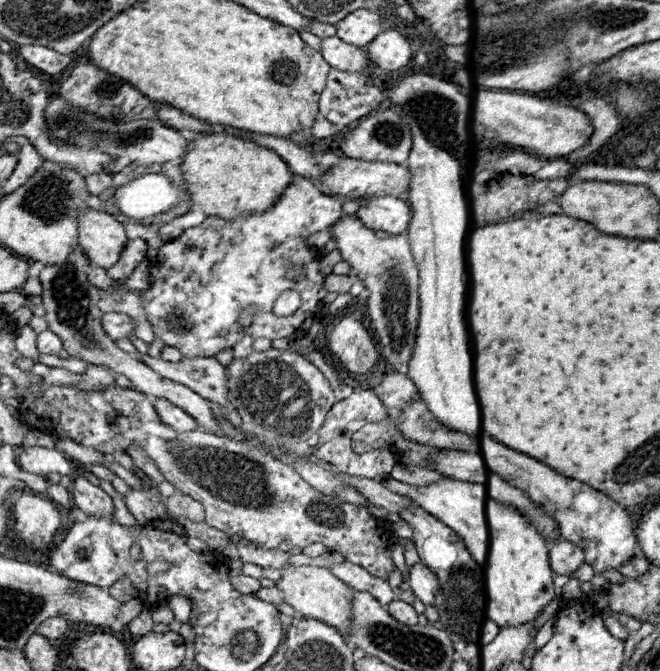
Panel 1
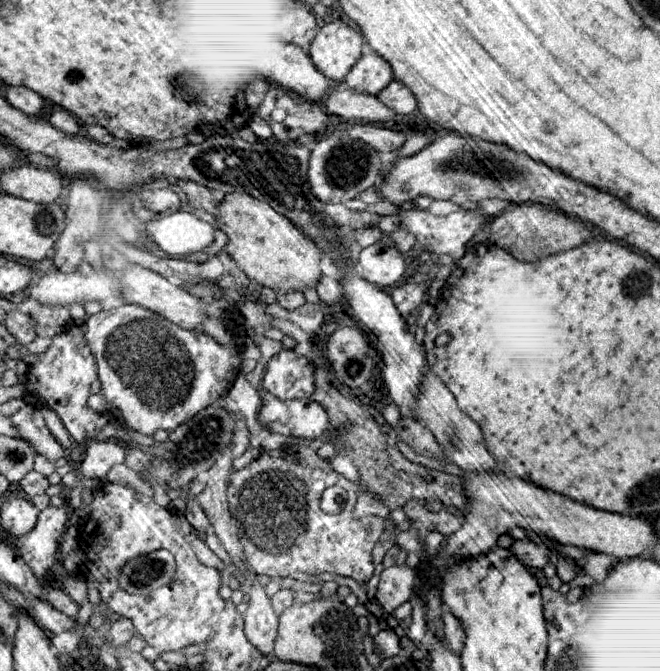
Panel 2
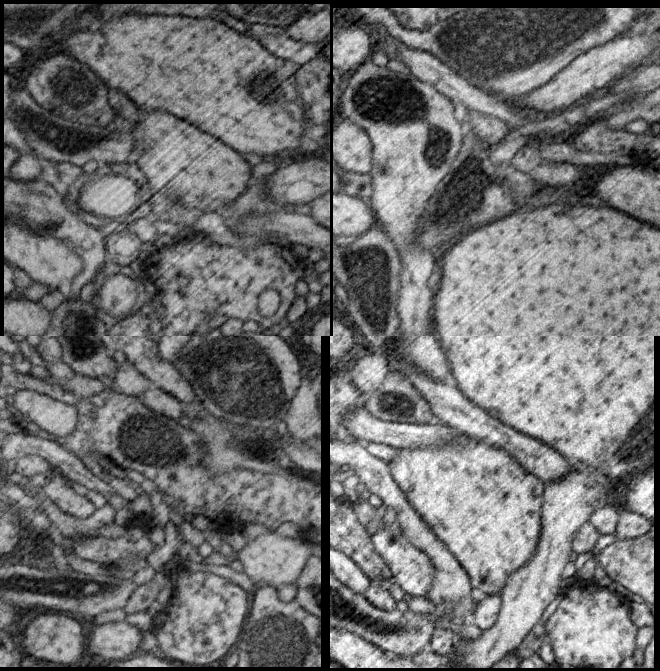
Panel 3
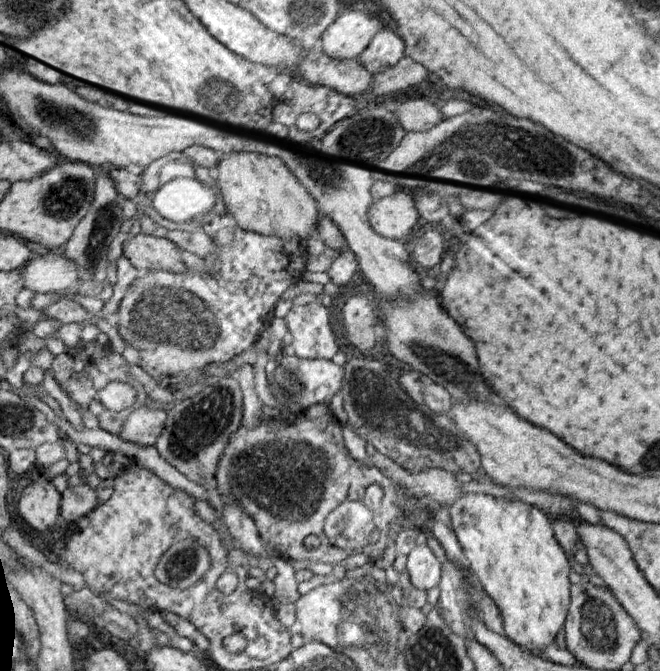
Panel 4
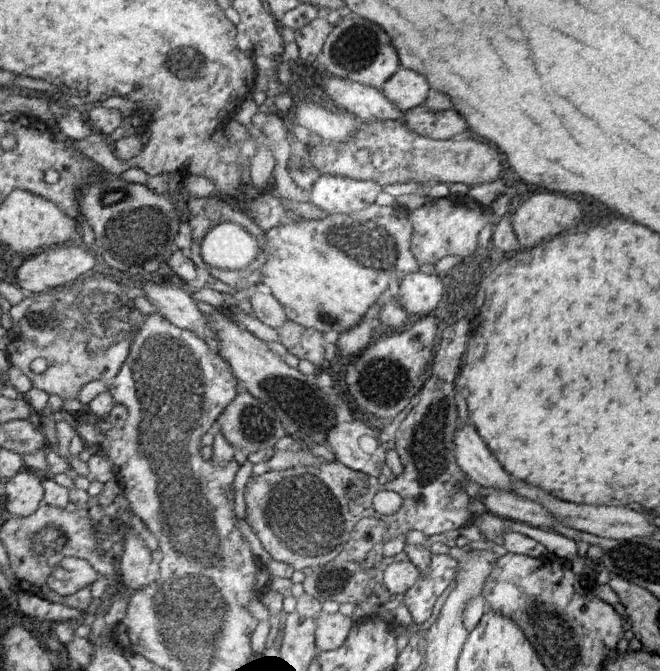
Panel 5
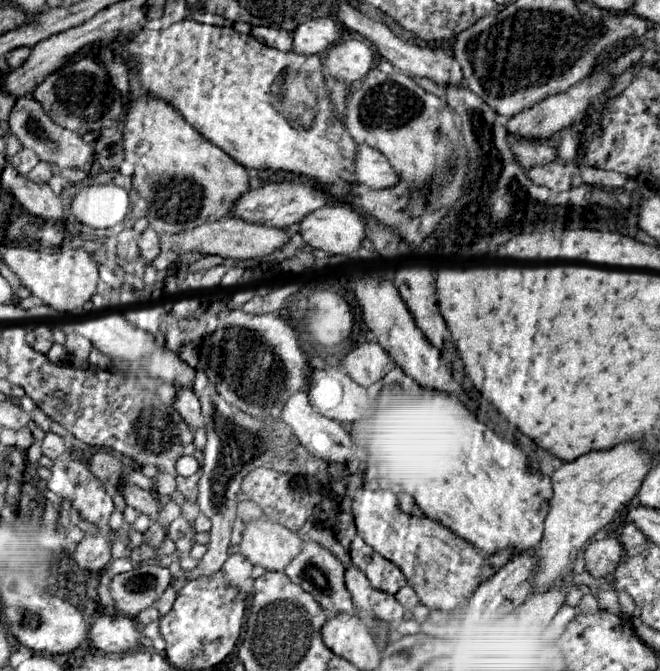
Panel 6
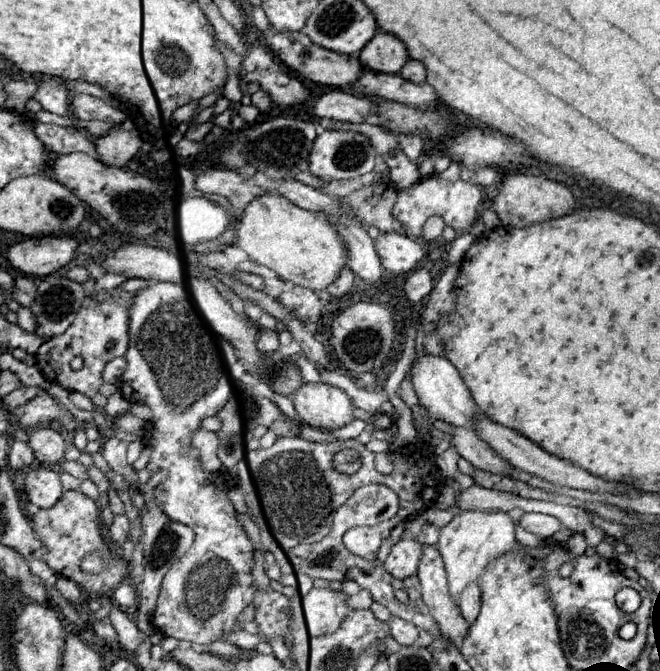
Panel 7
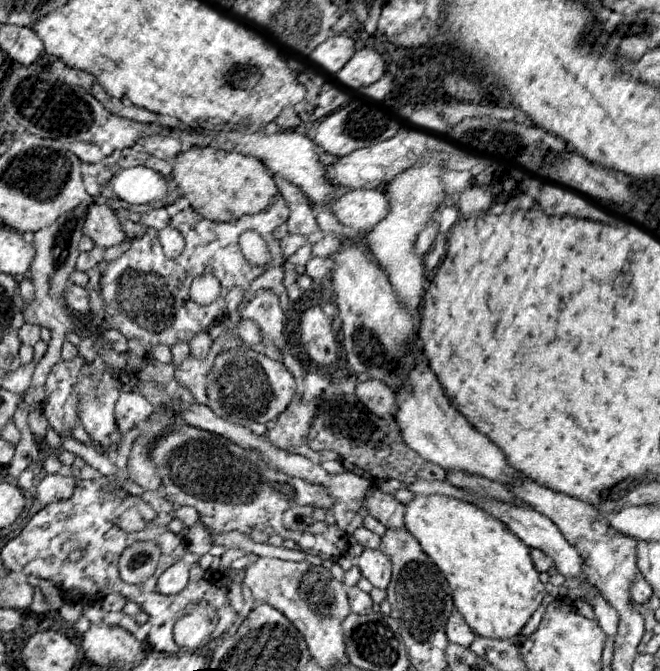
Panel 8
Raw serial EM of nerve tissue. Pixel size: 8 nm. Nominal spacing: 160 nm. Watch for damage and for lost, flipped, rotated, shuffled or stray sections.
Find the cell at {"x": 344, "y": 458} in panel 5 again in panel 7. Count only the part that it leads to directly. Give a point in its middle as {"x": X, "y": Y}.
{"x": 322, "y": 406}

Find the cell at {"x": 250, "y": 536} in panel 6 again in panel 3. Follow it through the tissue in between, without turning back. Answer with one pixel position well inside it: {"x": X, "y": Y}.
{"x": 273, "y": 561}

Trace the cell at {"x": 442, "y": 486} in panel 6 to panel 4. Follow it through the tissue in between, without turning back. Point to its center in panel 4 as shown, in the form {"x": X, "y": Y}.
{"x": 513, "y": 549}

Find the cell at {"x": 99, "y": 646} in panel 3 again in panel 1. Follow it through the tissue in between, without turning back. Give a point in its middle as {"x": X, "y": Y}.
{"x": 158, "y": 654}

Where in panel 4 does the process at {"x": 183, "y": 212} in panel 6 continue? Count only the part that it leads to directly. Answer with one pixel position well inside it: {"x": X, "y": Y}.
{"x": 263, "y": 195}

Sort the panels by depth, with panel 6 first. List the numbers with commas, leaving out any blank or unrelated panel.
6, 3, 1, 8, 4, 2, 7, 5

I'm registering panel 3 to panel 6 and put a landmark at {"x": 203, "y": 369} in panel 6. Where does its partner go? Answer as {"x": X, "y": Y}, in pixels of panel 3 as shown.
{"x": 187, "y": 376}

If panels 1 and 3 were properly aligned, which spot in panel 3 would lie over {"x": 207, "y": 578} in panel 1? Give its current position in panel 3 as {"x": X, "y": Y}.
{"x": 177, "y": 564}

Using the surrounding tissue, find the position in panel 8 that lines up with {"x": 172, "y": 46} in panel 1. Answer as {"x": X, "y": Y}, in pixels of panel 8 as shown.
{"x": 143, "y": 45}

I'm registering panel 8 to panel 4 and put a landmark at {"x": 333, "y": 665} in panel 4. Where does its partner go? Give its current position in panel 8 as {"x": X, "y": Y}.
{"x": 286, "y": 640}

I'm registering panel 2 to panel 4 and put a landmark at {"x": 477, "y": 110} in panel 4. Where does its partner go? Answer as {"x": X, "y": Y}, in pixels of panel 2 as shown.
{"x": 465, "y": 129}

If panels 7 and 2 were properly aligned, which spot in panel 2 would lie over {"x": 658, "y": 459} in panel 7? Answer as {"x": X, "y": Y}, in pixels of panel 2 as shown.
{"x": 639, "y": 488}

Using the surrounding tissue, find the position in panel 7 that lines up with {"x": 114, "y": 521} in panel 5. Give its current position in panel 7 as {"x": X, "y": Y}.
{"x": 133, "y": 507}

